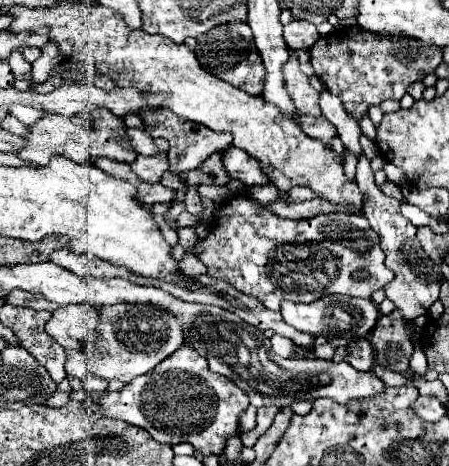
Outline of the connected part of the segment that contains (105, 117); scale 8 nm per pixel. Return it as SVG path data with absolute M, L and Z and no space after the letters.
M94 109L94 111L82 111L72 117L64 115L48 115L40 119L36 125L30 127L30 135L26 135L26 147L18 153L18 157L32 161L36 165L46 165L54 155L62 155L66 159L72 159L76 163L90 163L96 157L108 157L122 163L134 163L136 151L122 147L122 141L116 139L116 135L124 133L126 125L118 115L112 115L112 111L106 109Z

